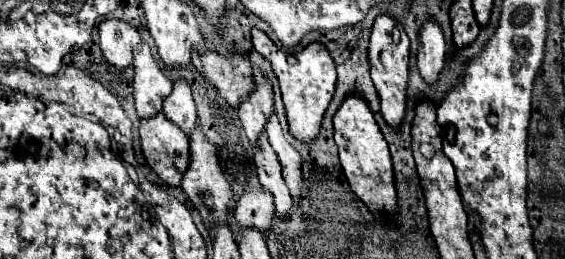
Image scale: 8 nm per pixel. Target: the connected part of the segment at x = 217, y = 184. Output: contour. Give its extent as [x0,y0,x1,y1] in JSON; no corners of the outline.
[181,124,231,222]

